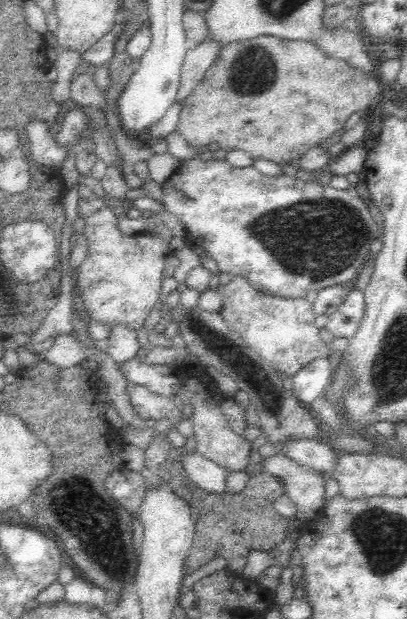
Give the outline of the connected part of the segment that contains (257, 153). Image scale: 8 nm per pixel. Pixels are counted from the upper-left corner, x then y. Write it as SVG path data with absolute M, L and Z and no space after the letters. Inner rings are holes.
M257 36L221 47L201 83L181 103L176 132L191 149L217 143L227 152L242 149L253 160L263 158L283 166L296 162L323 139L342 130L345 121L354 113L363 114L370 106L376 106L381 101L379 96L386 95L381 94L383 89L387 88L373 75L353 67L344 59L329 57L310 41Z

